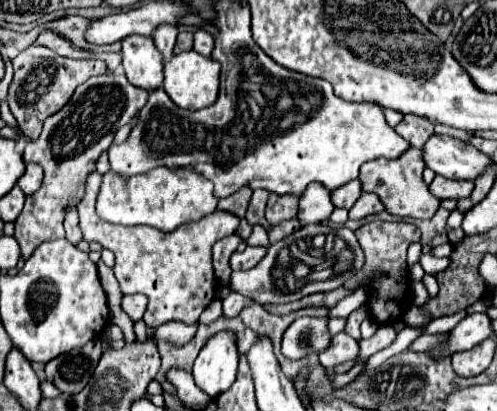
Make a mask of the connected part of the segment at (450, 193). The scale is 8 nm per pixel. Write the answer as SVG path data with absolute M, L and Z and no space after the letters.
M437 175L429 185L429 191L437 199L463 199L469 197L473 191L473 181L453 181L447 177Z

